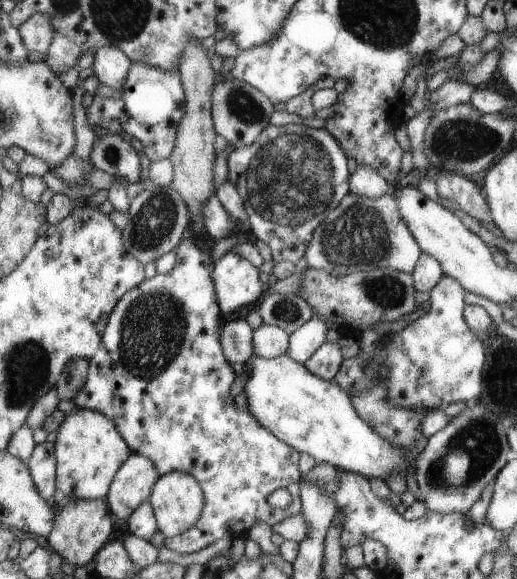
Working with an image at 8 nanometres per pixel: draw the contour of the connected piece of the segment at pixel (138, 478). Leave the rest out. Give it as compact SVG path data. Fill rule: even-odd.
M132 453L124 460L105 497L108 510L118 523L125 524L136 506L148 500L159 476L154 462L142 454Z

